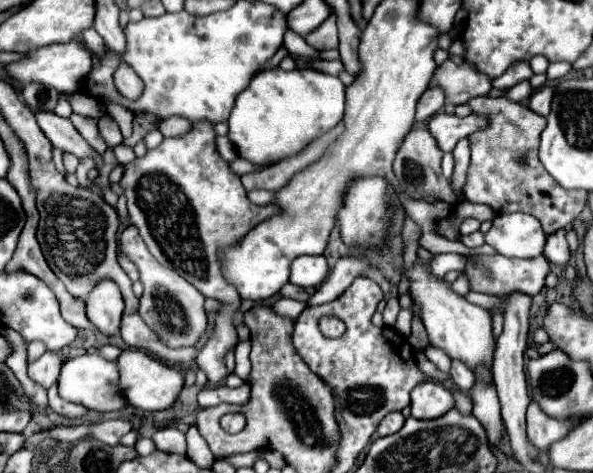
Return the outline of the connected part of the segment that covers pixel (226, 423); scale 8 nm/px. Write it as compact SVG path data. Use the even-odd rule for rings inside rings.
M228 413L220 419L220 425L226 433L240 433L240 429L246 425L246 417L242 413Z

